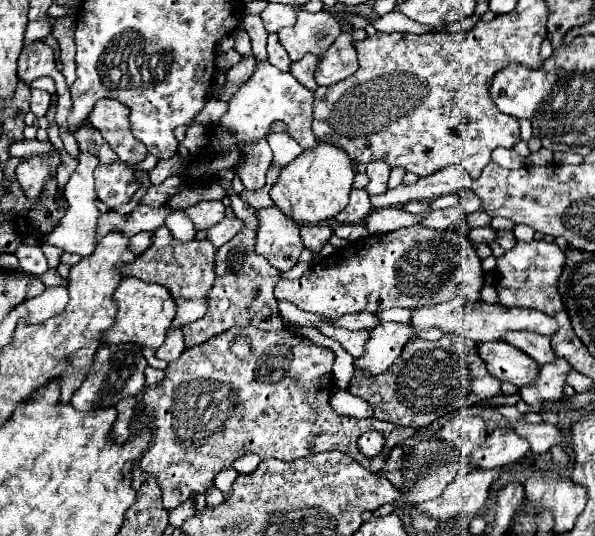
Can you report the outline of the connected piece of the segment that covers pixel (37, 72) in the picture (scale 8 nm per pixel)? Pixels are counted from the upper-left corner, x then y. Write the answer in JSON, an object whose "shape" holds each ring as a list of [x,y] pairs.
{"shape":[[[34,40],[30,44],[24,44],[22,54],[18,58],[18,76],[26,84],[30,84],[34,78],[50,76],[56,82],[56,88],[58,88],[62,114],[72,110],[72,98],[70,98],[70,90],[66,86],[66,80],[54,66],[54,48],[48,46],[46,42]]]}

